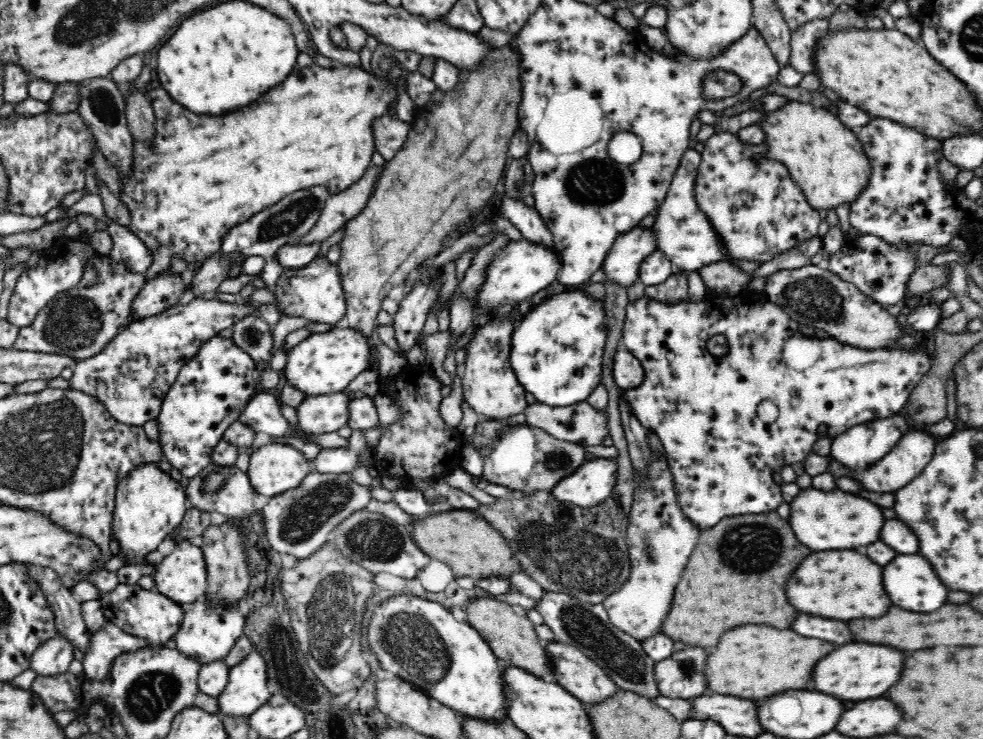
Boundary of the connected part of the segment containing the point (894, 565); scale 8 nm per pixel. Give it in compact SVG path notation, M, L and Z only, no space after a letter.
M900 554L890 564L886 564L884 588L896 606L904 610L912 610L912 612L932 612L944 606L948 600L948 588L936 576L932 564L928 564L928 560L920 554L904 554L904 556Z

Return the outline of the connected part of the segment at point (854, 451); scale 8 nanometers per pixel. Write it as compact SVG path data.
M899 413L885 419L874 419L862 424L851 426L846 432L836 435L832 439L831 458L840 462L852 472L860 473L862 468L876 464L880 458L888 454L908 432L906 418Z

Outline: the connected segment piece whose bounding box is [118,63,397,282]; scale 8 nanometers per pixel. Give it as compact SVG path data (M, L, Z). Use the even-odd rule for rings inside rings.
M337 64L335 67L324 68L320 65L312 65L300 70L294 70L292 76L288 76L288 80L284 80L284 84L278 84L276 88L272 88L272 92L260 96L260 100L256 100L254 104L248 104L248 108L240 108L236 112L224 114L224 116L206 116L206 114L194 114L188 112L188 108L181 106L170 95L164 87L152 89L146 93L147 99L150 101L156 119L156 130L152 142L133 141L132 145L132 172L130 174L121 174L122 185L118 198L122 201L130 211L132 216L131 224L126 227L134 232L146 247L152 253L154 263L145 273L146 282L156 276L160 276L162 272L168 272L171 268L171 261L174 257L179 257L186 261L192 269L210 258L221 250L221 239L226 236L228 230L236 228L250 219L254 214L262 212L266 208L277 204L282 198L296 192L297 190L306 190L312 186L325 186L329 190L329 194L334 195L350 188L352 184L358 182L364 172L372 165L372 154L376 152L374 144L374 135L372 135L372 122L374 118L380 118L388 113L388 108L392 102L397 102L396 86L394 80L388 77L376 75L374 71L366 71L362 65L342 65Z

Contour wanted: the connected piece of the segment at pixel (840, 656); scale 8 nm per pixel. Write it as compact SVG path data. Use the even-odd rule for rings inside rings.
M852 642L830 652L824 660L816 664L814 686L816 690L832 694L840 700L880 698L884 692L888 692L888 688L892 688L900 680L902 670L904 670L904 652L880 644Z

